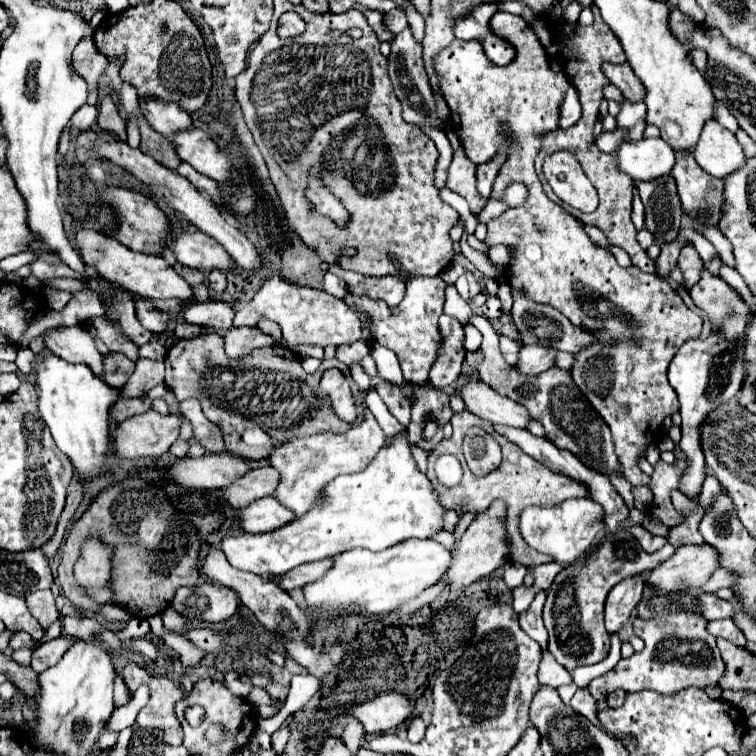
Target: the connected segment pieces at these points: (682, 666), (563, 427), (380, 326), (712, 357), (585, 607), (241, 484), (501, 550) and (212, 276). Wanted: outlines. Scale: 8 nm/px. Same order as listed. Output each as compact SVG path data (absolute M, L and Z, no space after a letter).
M683 594L675 608L665 610L671 604L669 596L655 596L651 602L655 616L649 620L635 618L633 630L645 642L643 652L633 654L627 660L619 660L613 670L595 678L589 686L589 692L595 700L615 692L617 688L625 692L639 692L639 690L655 690L661 694L675 694L687 686L705 688L709 684L717 684L723 676L723 660L719 656L719 648L715 646L715 638L707 632L705 616L701 610L695 608L695 598L691 594Z
M473 316L471 324L482 334L480 348L483 353L483 364L479 368L481 380L485 384L489 384L493 390L497 390L499 394L527 406L529 414L545 426L547 434L551 436L551 442L555 446L573 452L579 460L583 460L587 466L591 466L597 472L605 472L605 474L617 472L621 464L613 450L611 432L609 432L605 420L601 420L601 416L597 416L597 410L589 404L589 400L585 400L581 390L573 384L571 372L561 370L561 368L551 368L551 370L543 372L541 376L521 376L521 372L517 372L515 366L509 366L505 362L505 358L499 350L499 335L493 330L491 322L483 316Z
M411 276L409 278L409 318L407 318L407 312L403 312L399 306L389 308L383 300L371 300L367 296L347 294L345 302L349 306L355 304L369 312L371 330L375 332L375 340L381 346L385 346L397 354L405 380L409 380L409 384L425 384L429 368L435 360L437 344L441 340L439 328L437 328L437 318L439 318L439 308L443 308L443 300L439 300L439 296L443 296L443 294L445 294L445 282L441 280L441 276L433 276L433 278Z
M713 330L707 340L693 338L687 340L679 352L673 356L669 366L669 384L679 396L681 402L681 442L679 446L687 454L687 470L681 478L681 492L689 498L697 496L701 492L703 480L705 480L705 456L701 450L701 422L709 412L713 412L721 402L727 402L735 398L735 394L741 390L741 380L745 380L745 358L741 356L745 346L745 340L725 340L721 332Z
M619 532L615 538L603 542L583 562L571 564L561 570L547 592L547 602L543 608L543 620L549 630L549 652L567 670L577 666L597 664L609 654L609 634L603 626L603 606L609 590L623 578L641 574L647 568L661 564L673 556L675 548L665 544L659 552L647 554L629 532Z
M263 466L263 468L253 468L249 474L239 478L235 484L221 488L219 492L227 504L231 504L235 508L243 508L245 504L251 504L251 500L271 496L275 492L279 480L281 480L281 476L277 476L275 468Z
M497 500L485 512L481 512L477 520L471 522L471 526L465 530L461 540L455 544L453 560L443 580L449 584L449 590L467 588L479 578L493 574L493 570L503 566L507 558L509 558L509 544L507 544L507 532L505 532L505 502Z
M211 270L209 272L209 288L217 294L221 294L225 288L227 288L227 278L225 278L225 272L219 272L219 270Z

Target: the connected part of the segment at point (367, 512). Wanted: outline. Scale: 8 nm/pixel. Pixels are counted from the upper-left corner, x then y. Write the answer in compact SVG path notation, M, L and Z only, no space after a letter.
M371 388L367 396L367 408L391 442L377 452L363 472L337 476L329 482L319 504L287 526L267 534L239 534L223 538L221 550L231 566L257 576L277 578L299 564L333 558L349 548L367 548L377 552L407 538L431 538L445 530L443 516L447 508L441 506L433 484L417 468L411 446L407 438L401 436L405 428L387 410L375 388Z

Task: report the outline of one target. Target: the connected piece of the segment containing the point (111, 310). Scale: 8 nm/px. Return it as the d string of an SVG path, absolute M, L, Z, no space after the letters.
M105 282L105 284L99 284L97 292L99 292L101 302L107 304L107 314L105 314L107 322L119 324L119 328L127 340L131 340L137 346L143 346L153 338L153 332L145 330L139 324L139 320L135 316L133 294L129 290L121 288L113 282Z

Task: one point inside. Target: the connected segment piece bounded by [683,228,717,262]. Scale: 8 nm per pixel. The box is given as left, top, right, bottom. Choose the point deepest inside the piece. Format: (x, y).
(704, 247)

